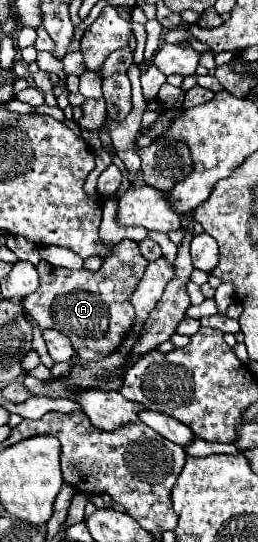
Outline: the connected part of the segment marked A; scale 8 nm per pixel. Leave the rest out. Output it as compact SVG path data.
M133 240L119 242L97 272L85 268L59 268L41 260L37 266L41 284L23 300L23 308L41 330L55 328L63 332L75 346L79 358L99 360L111 354L129 332L135 318L129 298L137 288L147 264L149 262L141 256L137 242Z

